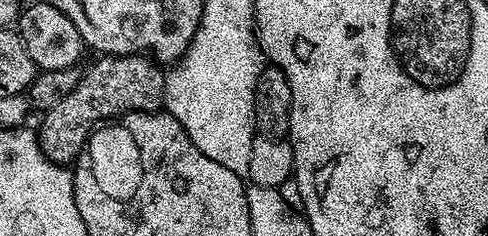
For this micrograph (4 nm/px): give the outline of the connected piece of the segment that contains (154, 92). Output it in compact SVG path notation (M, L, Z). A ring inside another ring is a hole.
M124 54L121 56L102 56L89 71L83 73L82 79L56 104L56 108L41 115L42 130L37 131L38 143L42 151L52 161L70 164L86 146L90 133L99 124L113 120L135 110L158 112L166 101L166 76L163 67L149 57L141 54Z

